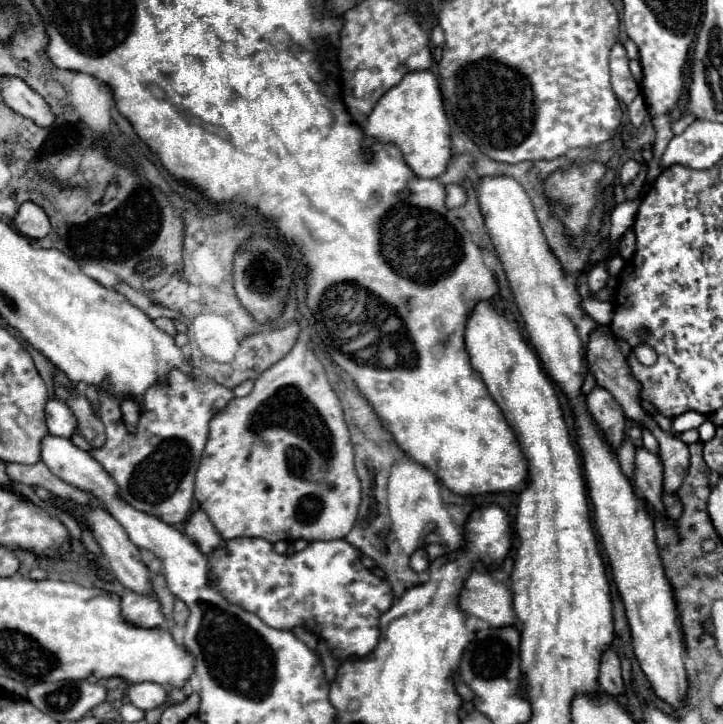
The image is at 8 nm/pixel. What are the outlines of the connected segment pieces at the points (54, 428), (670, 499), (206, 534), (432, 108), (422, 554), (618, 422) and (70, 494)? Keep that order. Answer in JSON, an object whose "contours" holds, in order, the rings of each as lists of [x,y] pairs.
{"contours":[[[[49,399],[47,403],[47,427],[51,435],[65,439],[71,439],[75,433],[79,433],[73,411],[59,399]]],[[[665,493],[665,495],[663,495],[663,503],[665,503],[665,507],[667,507],[667,517],[669,517],[671,521],[677,521],[677,519],[681,517],[681,513],[683,513],[681,499],[679,499],[677,495]]],[[[201,509],[193,511],[191,517],[187,517],[185,535],[205,555],[209,555],[215,547],[219,547],[219,543],[223,543],[223,539],[219,539],[219,535],[215,535],[215,527],[211,527],[211,521],[207,519],[207,515]]],[[[409,71],[399,85],[389,89],[365,121],[365,147],[375,141],[395,143],[415,175],[437,179],[451,159],[451,127],[443,109],[437,77],[427,71]]],[[[419,547],[413,555],[411,555],[411,569],[421,573],[429,569],[429,559],[427,559],[427,551],[423,547]]],[[[595,385],[587,395],[587,409],[595,417],[599,429],[605,433],[607,443],[617,451],[619,443],[625,437],[625,413],[621,405],[607,389]]],[[[43,461],[33,463],[33,465],[21,465],[21,463],[5,463],[5,473],[9,475],[11,481],[19,481],[25,485],[39,485],[45,487],[47,491],[51,491],[57,497],[63,499],[71,499],[75,503],[91,503],[91,505],[99,505],[97,499],[91,499],[91,495],[87,495],[85,491],[79,491],[77,487],[71,487],[69,483],[63,483],[59,477],[55,477]]]]}

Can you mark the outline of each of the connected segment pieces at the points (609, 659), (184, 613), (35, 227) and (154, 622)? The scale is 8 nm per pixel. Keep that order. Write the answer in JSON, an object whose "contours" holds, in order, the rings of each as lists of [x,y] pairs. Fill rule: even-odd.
{"contours":[[[[613,649],[605,651],[605,655],[601,659],[599,685],[613,699],[617,699],[619,695],[625,695],[625,683],[621,677],[621,663],[619,663],[619,657]]],[[[177,599],[177,601],[175,601],[175,607],[173,607],[173,619],[175,619],[175,623],[177,623],[179,627],[183,627],[183,625],[187,623],[187,617],[189,617],[187,605]]],[[[27,201],[19,207],[13,223],[19,229],[19,233],[29,239],[41,239],[51,231],[51,223],[49,223],[45,211],[31,201]]],[[[127,591],[121,597],[121,609],[123,609],[123,617],[129,623],[135,623],[139,627],[161,627],[165,623],[161,603],[153,593],[139,595],[139,593]]]]}

